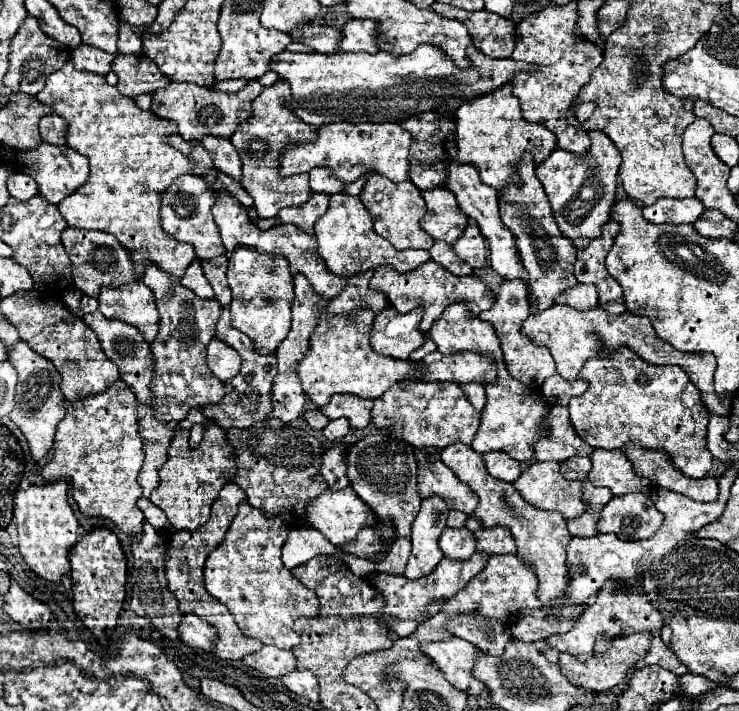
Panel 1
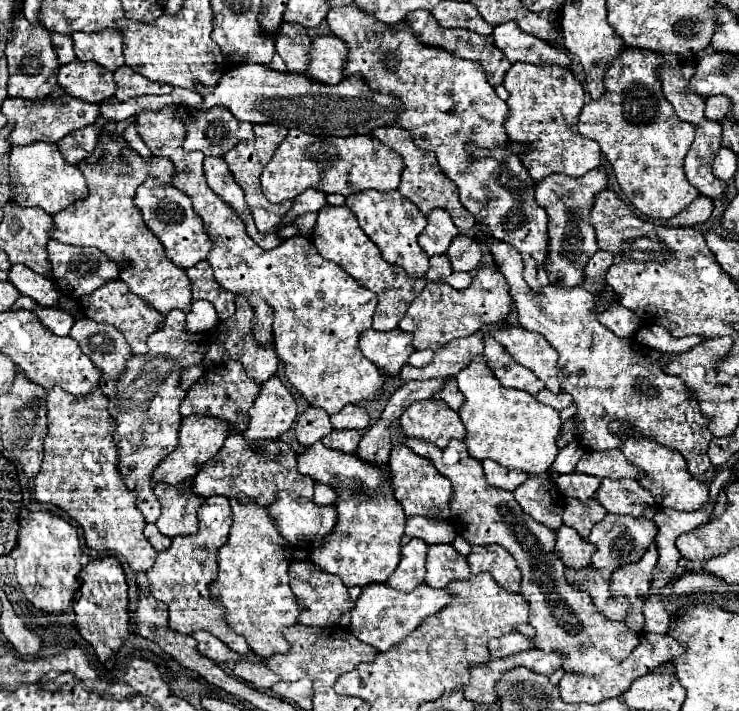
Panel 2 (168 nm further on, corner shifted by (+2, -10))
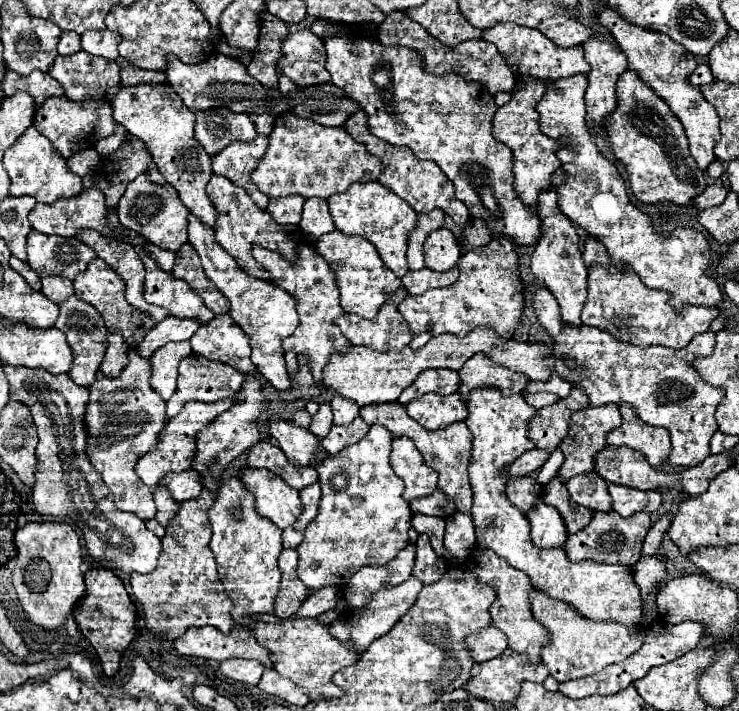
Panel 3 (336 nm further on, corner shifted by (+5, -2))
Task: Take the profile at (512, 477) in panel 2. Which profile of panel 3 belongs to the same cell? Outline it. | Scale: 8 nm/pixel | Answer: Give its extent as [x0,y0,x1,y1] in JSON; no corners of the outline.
[503,450,549,478]

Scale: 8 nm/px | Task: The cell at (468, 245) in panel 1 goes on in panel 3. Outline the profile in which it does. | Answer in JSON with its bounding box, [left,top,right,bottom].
[425,228,463,272]

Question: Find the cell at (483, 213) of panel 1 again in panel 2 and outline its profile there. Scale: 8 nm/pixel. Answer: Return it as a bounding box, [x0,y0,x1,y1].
[488,238,712,476]

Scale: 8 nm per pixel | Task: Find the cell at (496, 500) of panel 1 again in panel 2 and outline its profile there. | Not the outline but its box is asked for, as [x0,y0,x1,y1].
[404,438,640,676]

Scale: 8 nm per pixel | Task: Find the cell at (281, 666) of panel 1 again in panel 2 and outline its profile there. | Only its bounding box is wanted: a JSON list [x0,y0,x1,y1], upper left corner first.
[234,662,280,690]

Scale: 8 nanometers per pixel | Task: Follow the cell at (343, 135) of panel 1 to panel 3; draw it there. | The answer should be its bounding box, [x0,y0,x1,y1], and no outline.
[251,114,383,198]

